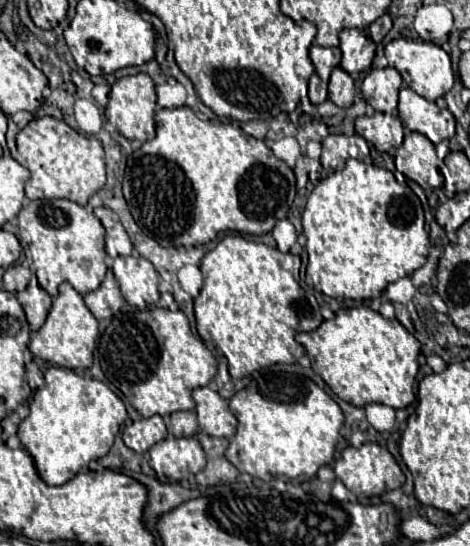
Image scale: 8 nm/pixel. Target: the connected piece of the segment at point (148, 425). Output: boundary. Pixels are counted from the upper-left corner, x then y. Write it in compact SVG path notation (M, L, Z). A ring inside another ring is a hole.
M160 416L142 418L138 422L132 422L122 434L126 446L138 454L144 454L150 446L160 442L164 436L166 436L166 426Z

